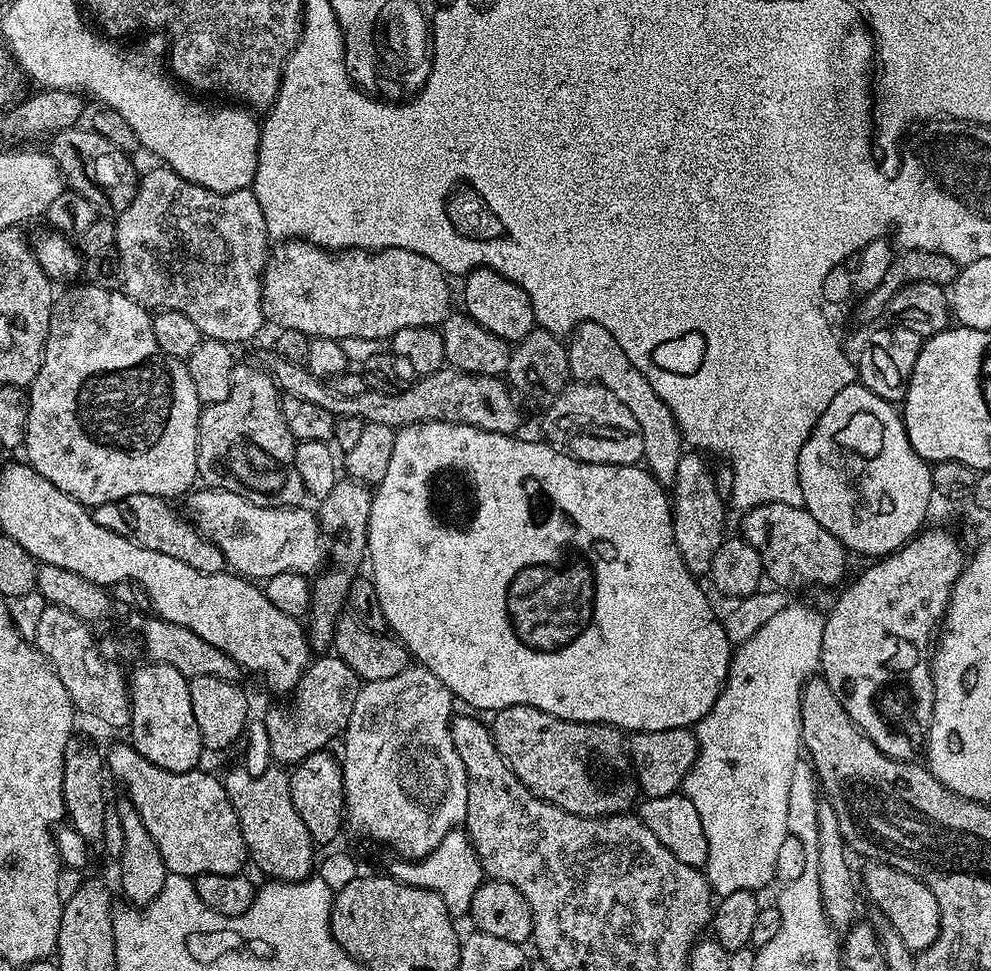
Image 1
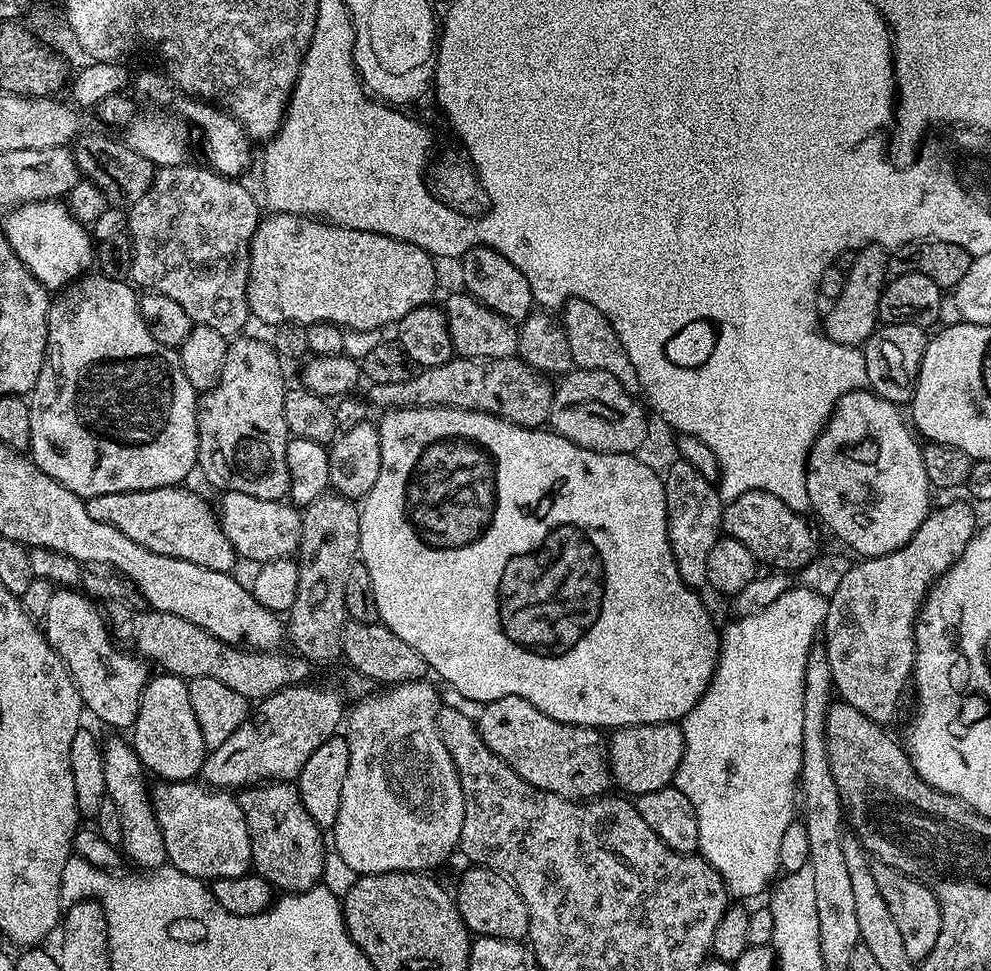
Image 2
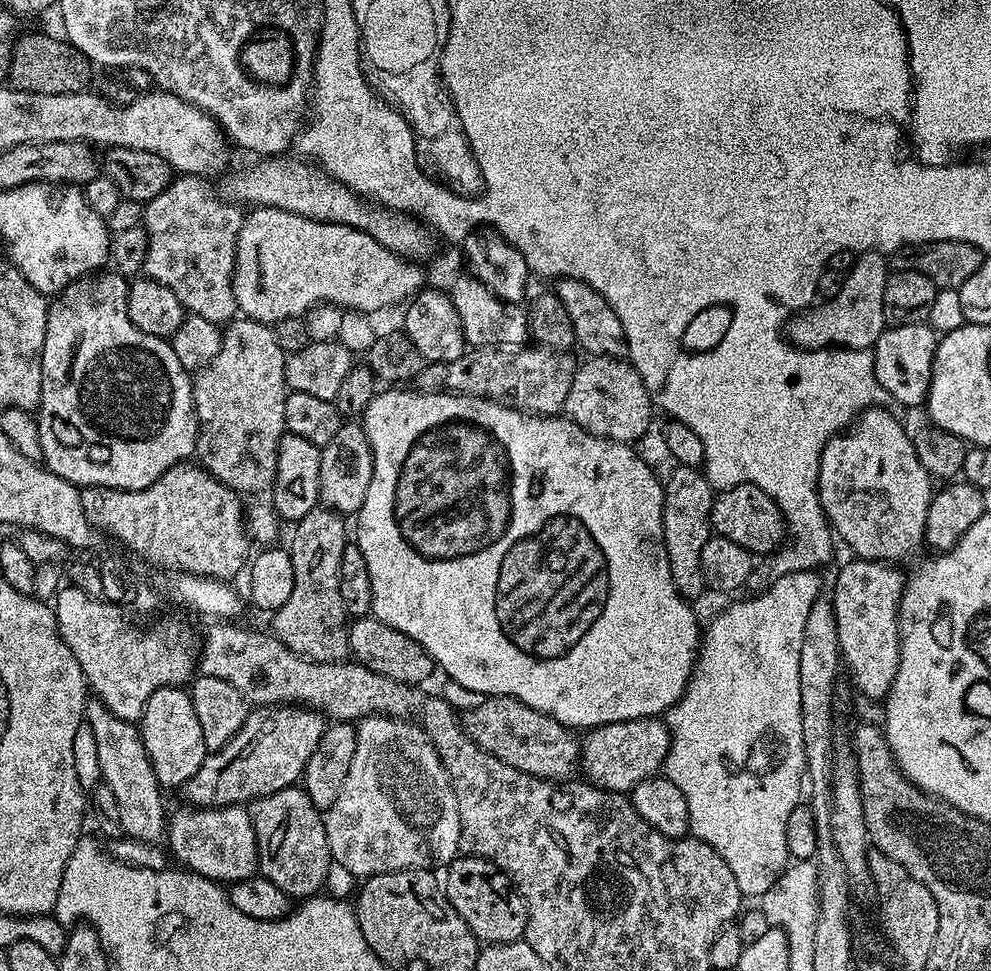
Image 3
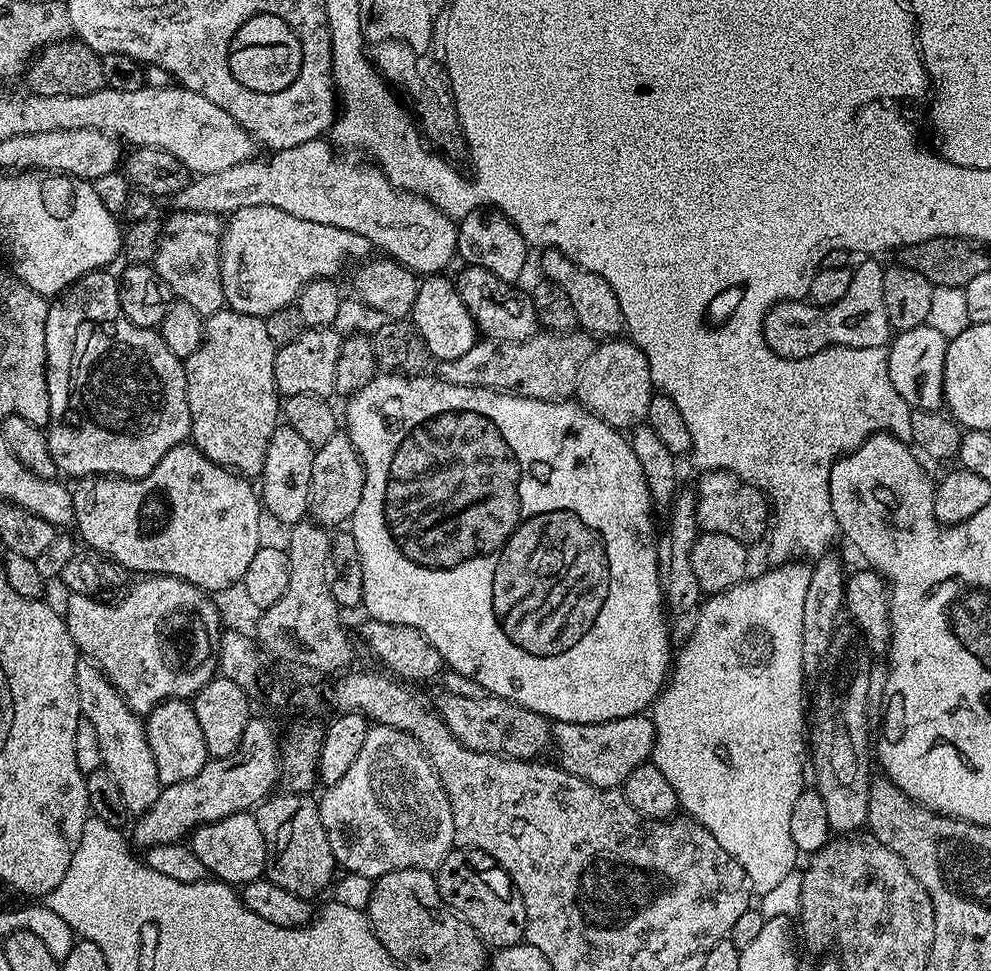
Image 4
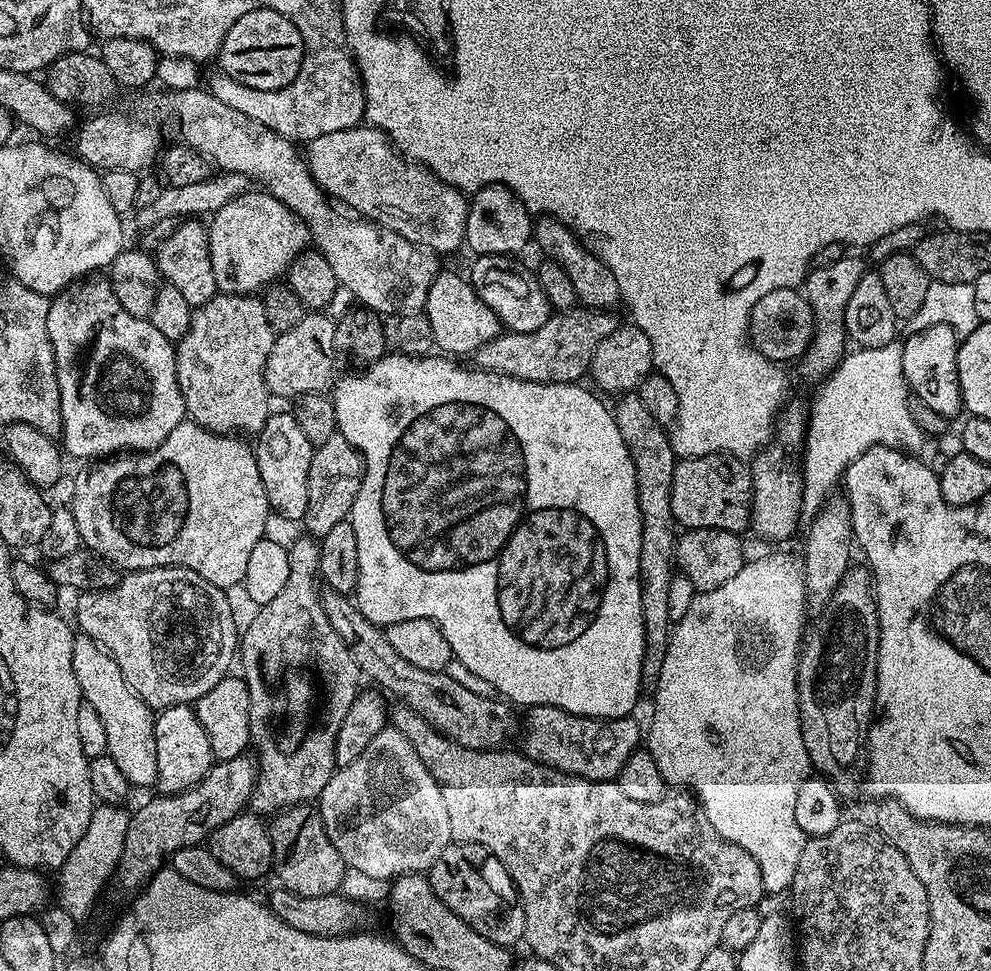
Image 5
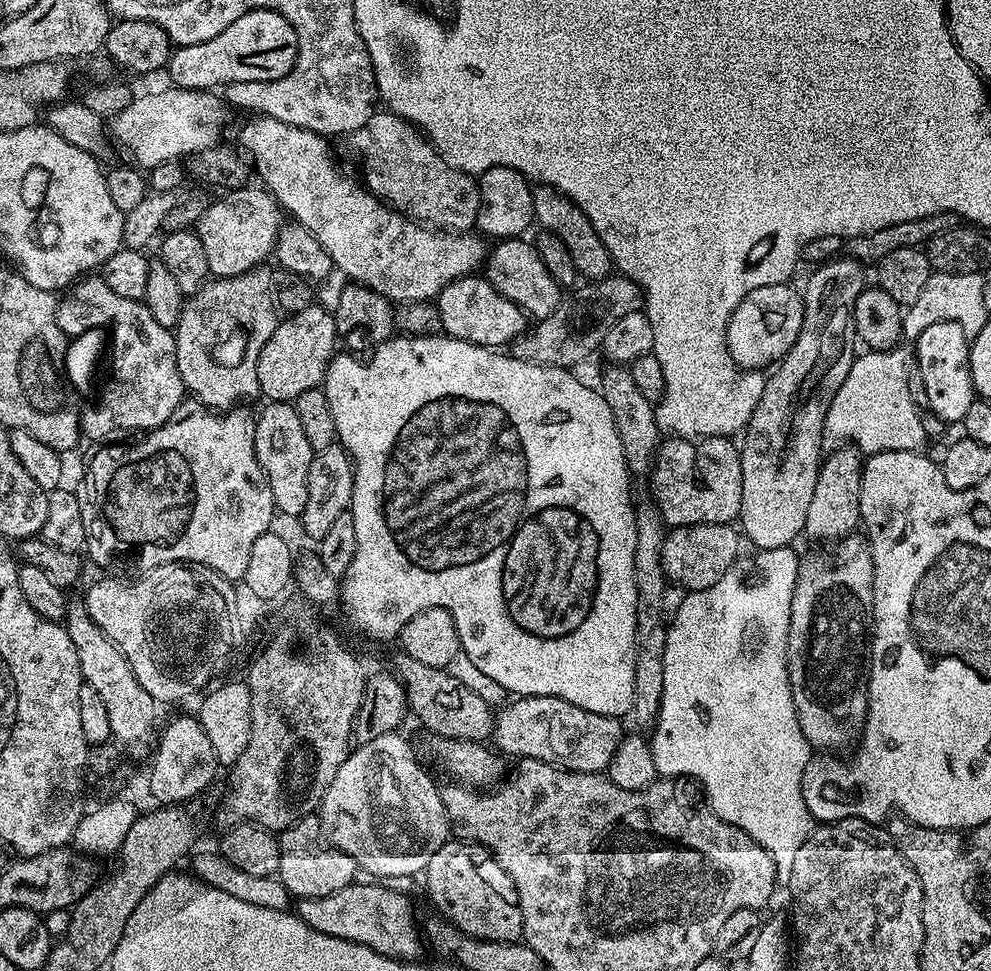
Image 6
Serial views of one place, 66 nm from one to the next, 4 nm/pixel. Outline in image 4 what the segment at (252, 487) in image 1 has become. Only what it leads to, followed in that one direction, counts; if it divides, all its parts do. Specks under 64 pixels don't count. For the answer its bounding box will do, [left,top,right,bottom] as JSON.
[183,306,282,478]

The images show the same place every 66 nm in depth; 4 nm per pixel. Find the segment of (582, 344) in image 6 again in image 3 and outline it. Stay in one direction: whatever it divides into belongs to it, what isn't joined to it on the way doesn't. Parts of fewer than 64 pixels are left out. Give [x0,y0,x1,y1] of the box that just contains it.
[414,346,578,416]

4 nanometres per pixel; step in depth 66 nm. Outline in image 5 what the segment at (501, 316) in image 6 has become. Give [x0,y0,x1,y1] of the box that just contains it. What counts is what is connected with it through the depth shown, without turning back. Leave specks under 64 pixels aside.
[424,271,502,358]

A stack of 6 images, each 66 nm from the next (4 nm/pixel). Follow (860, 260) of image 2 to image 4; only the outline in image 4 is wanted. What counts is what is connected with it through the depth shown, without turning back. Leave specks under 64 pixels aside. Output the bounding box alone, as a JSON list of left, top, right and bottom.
[764,258,894,362]

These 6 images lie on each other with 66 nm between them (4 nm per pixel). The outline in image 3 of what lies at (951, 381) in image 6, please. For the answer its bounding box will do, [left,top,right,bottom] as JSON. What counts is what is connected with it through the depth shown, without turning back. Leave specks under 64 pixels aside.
[872,323,938,408]

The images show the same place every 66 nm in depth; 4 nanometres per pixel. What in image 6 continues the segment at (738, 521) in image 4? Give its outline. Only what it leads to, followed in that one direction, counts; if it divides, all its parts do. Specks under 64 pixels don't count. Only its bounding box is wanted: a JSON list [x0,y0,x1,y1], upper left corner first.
[650,436,742,528]

